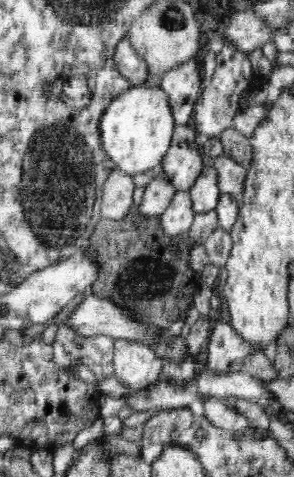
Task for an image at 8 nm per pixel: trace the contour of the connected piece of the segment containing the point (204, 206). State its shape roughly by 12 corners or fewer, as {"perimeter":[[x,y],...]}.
{"perimeter":[[204,166],[188,193],[195,213],[215,210],[216,170]]}

